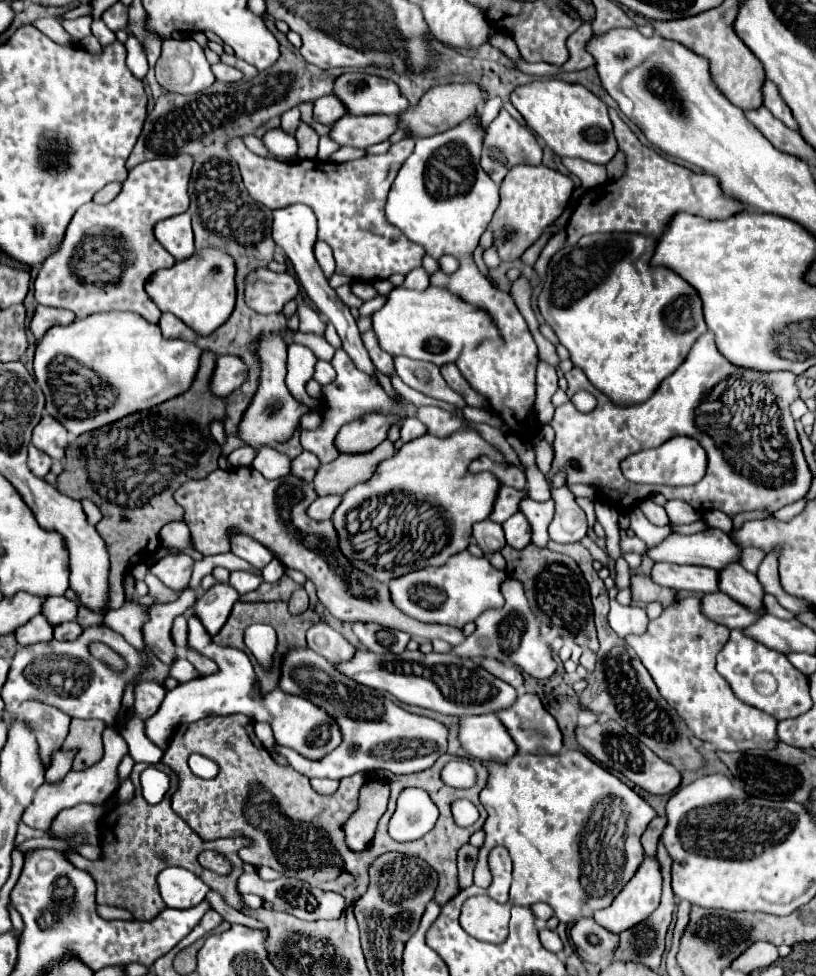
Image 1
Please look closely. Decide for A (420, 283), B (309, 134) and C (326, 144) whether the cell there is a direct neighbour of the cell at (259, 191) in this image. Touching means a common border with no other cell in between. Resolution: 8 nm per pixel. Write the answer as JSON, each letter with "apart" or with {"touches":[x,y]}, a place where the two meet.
{"A":{"touches":[413,269]},"B":{"touches":[307,158]},"C":{"touches":[322,159]}}

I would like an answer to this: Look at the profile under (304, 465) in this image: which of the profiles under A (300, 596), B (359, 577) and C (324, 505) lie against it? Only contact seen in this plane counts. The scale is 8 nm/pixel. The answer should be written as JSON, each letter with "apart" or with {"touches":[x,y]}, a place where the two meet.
{"A":"apart","B":{"touches":[300,479]},"C":"apart"}

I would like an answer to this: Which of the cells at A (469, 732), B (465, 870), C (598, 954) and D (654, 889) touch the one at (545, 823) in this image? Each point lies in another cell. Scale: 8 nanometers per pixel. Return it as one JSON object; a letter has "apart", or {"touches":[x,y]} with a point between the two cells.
{"A":{"touches":[499,761]},"B":{"touches":[474,866]},"C":{"touches":[580,919]},"D":{"touches":[622,889]}}

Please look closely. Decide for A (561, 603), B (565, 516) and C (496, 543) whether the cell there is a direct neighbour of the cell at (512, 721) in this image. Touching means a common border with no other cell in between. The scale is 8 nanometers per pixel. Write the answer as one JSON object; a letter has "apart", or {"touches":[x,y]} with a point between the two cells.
{"A":"apart","B":"apart","C":"apart"}

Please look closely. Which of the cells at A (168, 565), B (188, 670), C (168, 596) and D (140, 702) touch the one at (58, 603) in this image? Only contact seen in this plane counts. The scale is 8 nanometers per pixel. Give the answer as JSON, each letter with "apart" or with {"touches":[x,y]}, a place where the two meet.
{"A":"apart","B":"apart","C":"apart","D":"apart"}

